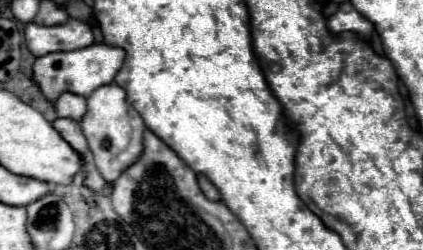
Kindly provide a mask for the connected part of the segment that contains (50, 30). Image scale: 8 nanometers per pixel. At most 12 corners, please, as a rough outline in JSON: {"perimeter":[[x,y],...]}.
{"perimeter":[[28,24],[26,46],[34,56],[94,44],[88,24]]}

